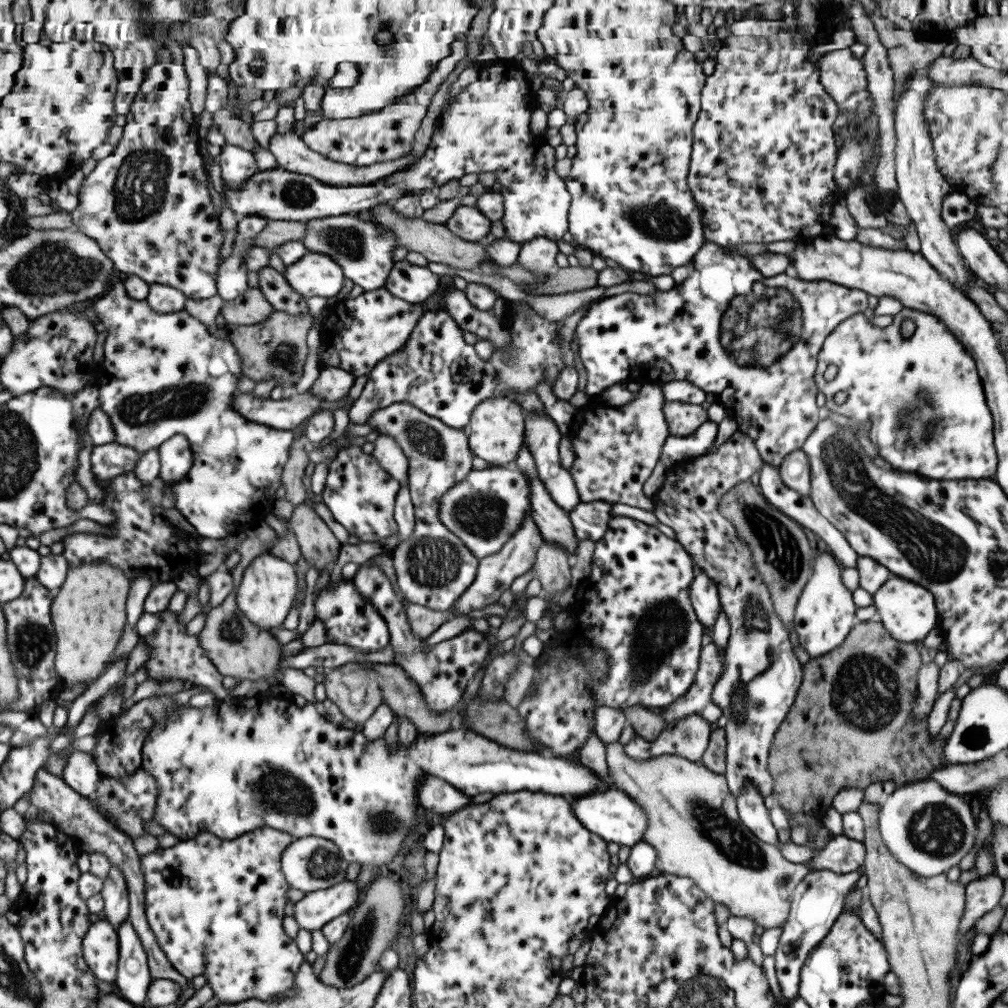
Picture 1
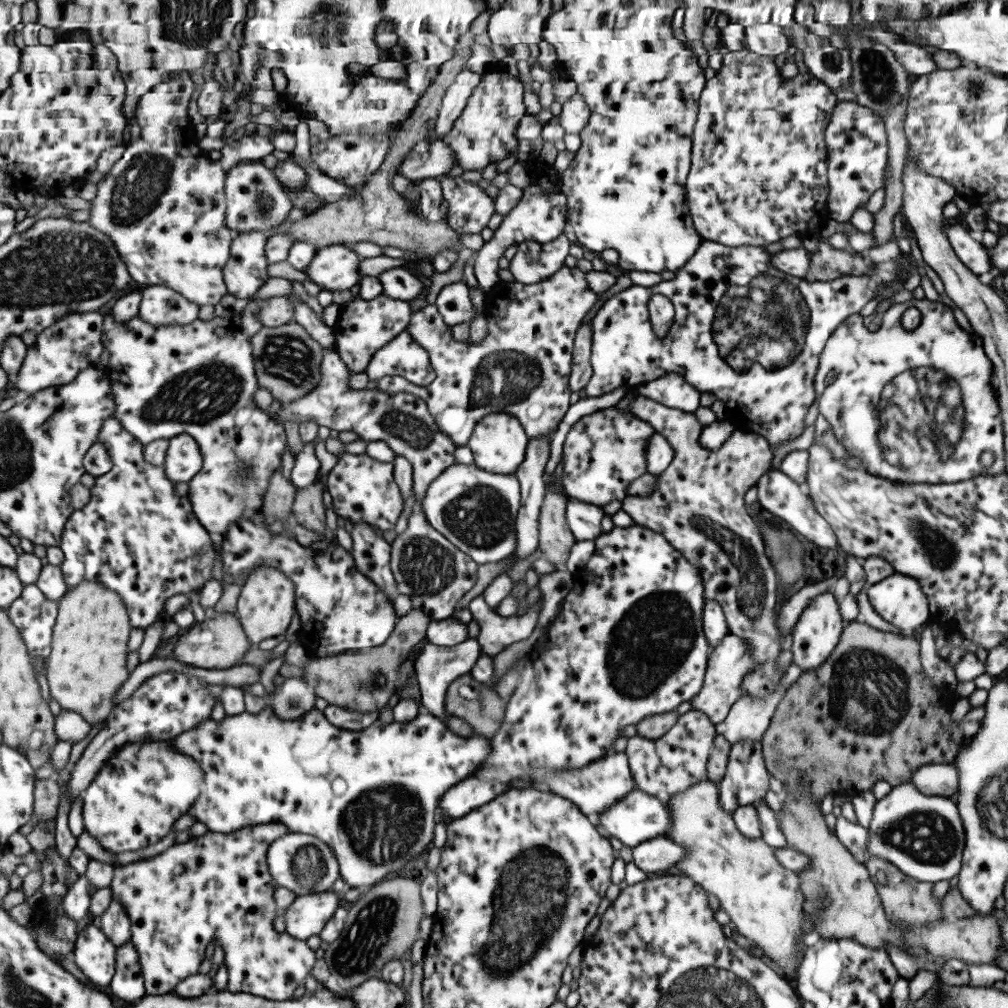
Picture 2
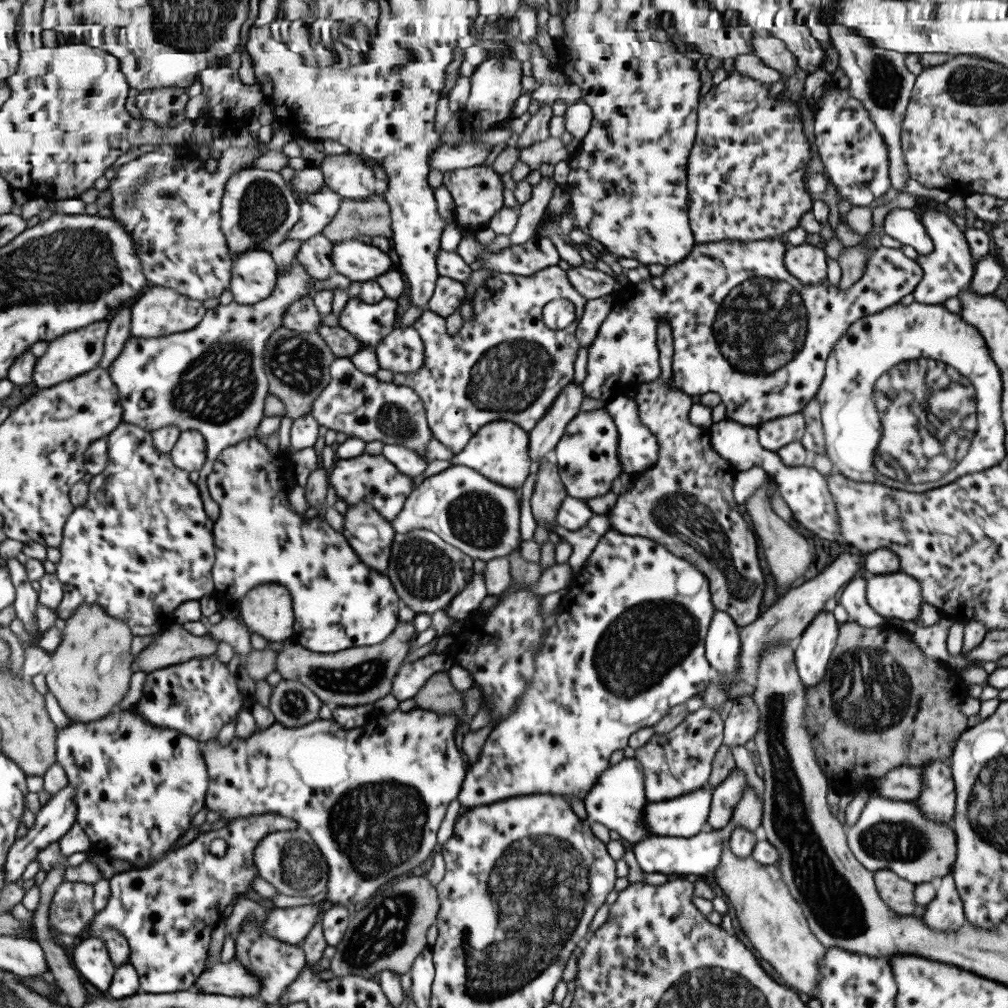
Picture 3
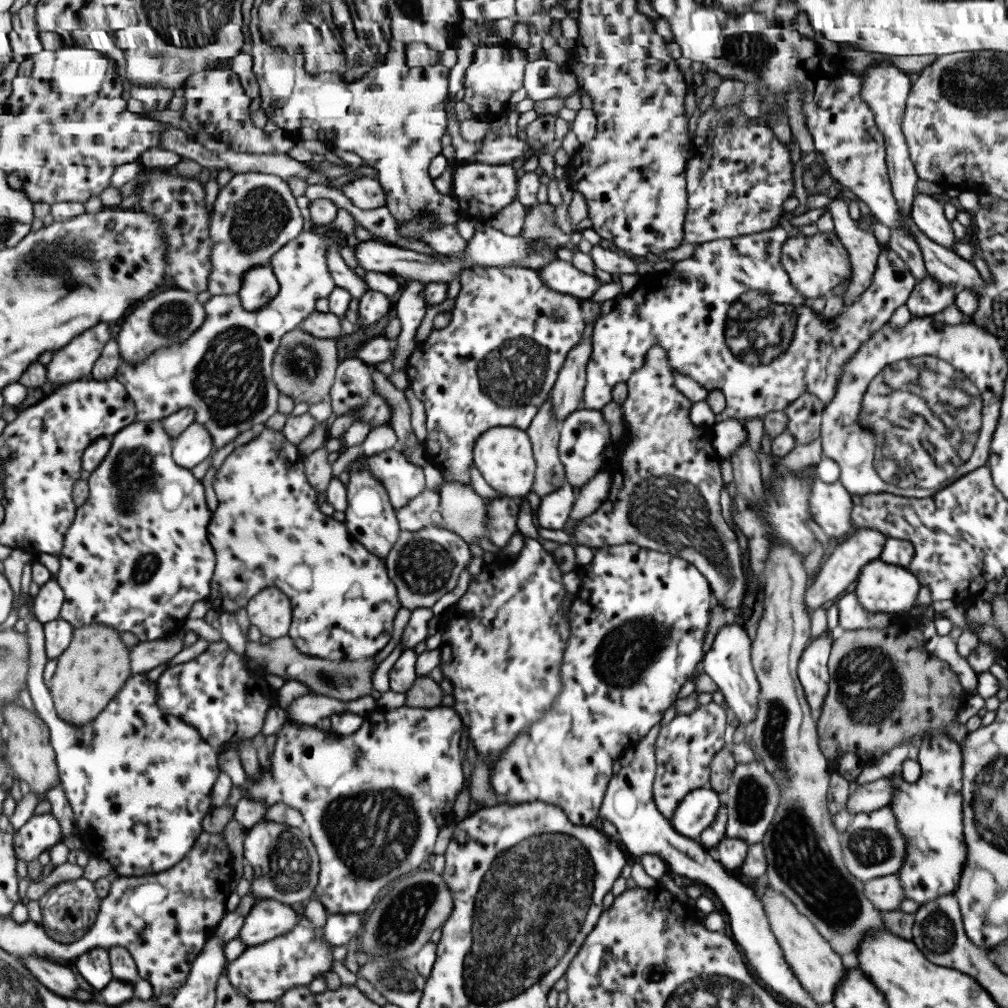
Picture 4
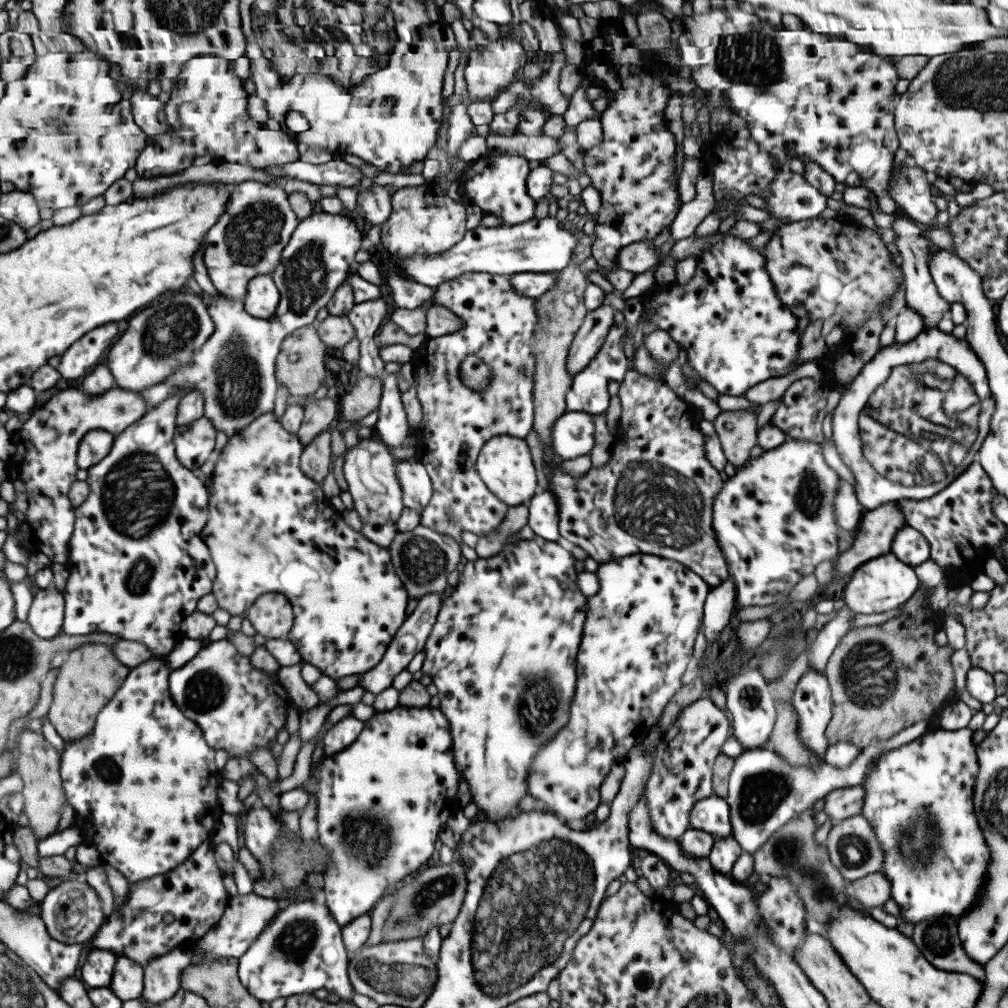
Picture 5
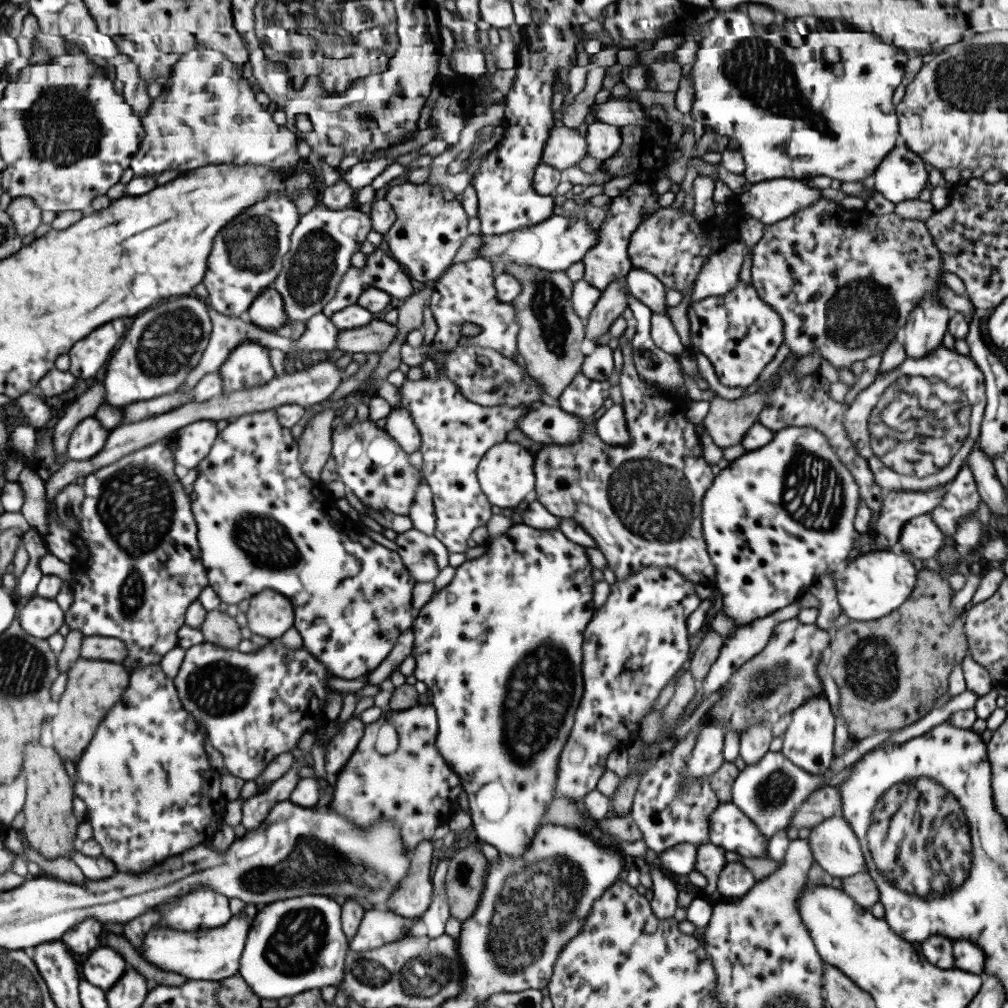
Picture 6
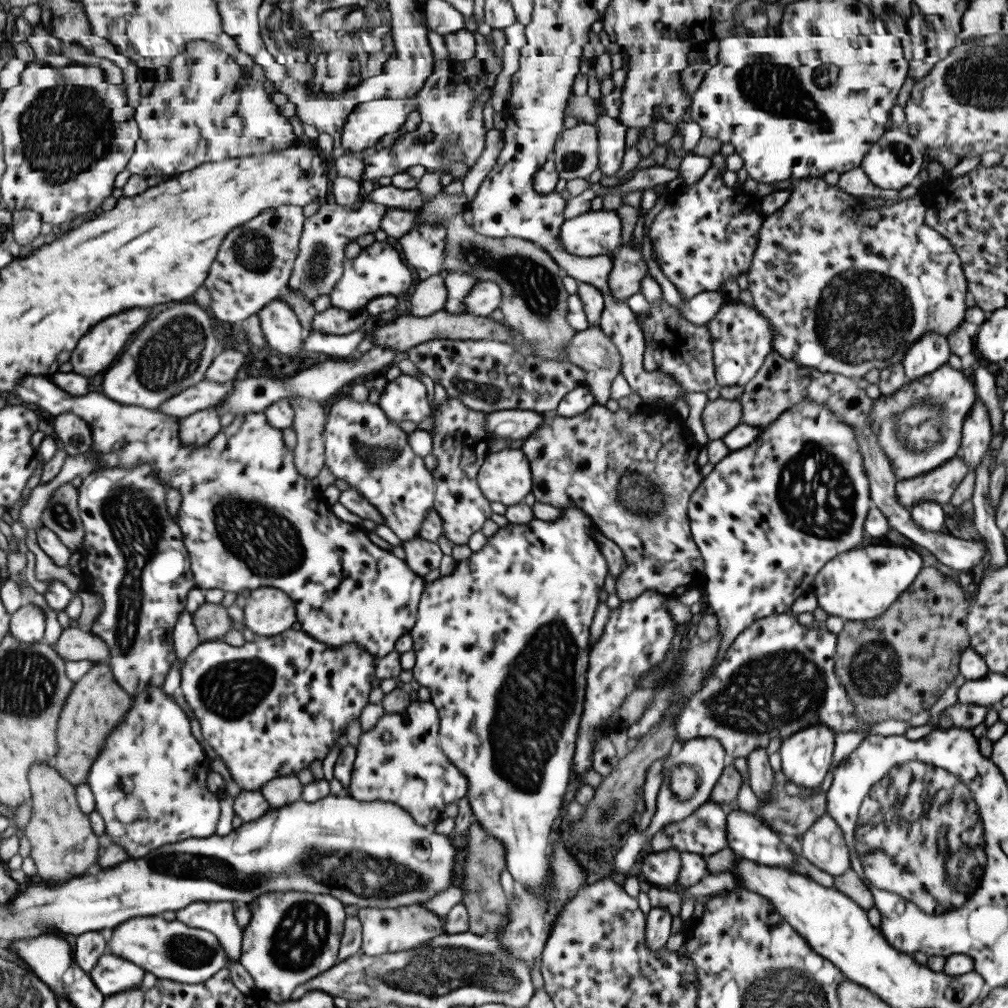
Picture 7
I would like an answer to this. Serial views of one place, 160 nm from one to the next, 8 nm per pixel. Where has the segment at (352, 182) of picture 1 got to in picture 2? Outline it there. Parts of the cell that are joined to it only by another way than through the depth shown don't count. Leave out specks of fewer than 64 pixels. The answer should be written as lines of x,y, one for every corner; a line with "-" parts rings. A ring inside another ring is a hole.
431,139
419,140
400,162
395,175
410,182
442,176
457,166
455,153
441,140

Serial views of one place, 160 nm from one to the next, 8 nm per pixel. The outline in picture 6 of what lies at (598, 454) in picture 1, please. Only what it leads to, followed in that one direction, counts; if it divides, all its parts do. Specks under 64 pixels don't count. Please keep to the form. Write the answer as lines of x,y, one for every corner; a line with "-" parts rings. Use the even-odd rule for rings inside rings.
538,405
518,420
518,432
539,444
572,444
582,433
582,419
558,406

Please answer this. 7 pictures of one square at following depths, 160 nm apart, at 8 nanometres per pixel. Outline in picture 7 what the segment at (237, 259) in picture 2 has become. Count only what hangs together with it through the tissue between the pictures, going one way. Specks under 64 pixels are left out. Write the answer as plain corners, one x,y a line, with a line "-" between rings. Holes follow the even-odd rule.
278,298
268,302
256,314
264,339
277,357
280,354
298,354
303,336
294,312

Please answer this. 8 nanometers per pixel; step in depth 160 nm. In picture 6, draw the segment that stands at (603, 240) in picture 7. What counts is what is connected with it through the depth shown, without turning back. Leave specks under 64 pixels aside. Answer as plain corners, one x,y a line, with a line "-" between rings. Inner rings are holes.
551,215
536,225
495,236
482,236
479,257
490,263
493,269
501,268
505,262
514,262
541,270
564,271
574,262
579,262
593,246
597,246
597,231
591,230
584,219
571,220

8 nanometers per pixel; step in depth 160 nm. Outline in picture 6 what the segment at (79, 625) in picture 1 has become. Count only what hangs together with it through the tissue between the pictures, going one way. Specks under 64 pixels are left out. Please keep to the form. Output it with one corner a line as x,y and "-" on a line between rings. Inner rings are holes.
81,658
68,671
65,691
58,701
58,713
49,722
48,740
64,759
76,764
96,735
97,728
128,689
131,672
121,663

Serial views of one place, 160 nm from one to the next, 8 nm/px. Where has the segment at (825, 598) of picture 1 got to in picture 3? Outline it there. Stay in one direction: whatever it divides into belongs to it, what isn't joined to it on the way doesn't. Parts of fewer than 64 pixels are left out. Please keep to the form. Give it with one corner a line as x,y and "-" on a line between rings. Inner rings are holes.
819,612
794,641
795,668
805,687
816,685
824,675
836,644
838,627
830,612

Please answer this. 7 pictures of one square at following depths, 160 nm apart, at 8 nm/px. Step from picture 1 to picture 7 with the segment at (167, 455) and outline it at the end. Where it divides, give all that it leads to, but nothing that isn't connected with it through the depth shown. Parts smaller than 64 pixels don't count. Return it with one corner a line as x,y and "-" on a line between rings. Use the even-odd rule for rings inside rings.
214,409
198,410
180,418
178,422
180,442
190,446
201,446
209,442
219,430
219,416

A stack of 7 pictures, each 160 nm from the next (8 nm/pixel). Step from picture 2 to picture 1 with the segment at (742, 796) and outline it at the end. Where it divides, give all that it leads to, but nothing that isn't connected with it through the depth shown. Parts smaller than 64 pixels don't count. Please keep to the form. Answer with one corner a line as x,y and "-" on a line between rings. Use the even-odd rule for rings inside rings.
735,431
725,443
719,445
715,453
688,458
666,470
664,481
657,491
658,499
654,501
654,511
652,512
661,524
665,524
673,530
674,539
692,558
694,567
699,567
710,578
709,582
715,584
720,609
723,610
727,622
729,622
725,660
723,660
720,675
713,683
710,699
719,708
721,716
725,718
725,726
723,726
726,738
724,777
735,798
745,783
754,784
762,798
772,793
773,779
766,767
768,750
777,727
787,716
787,711
794,701
803,675
802,666
799,665
792,652
787,630
783,629
783,623
777,619
777,615
773,611
769,591
752,566
749,549
745,546
742,538
736,536
735,529
717,510
716,505
726,490
738,482
749,480
749,476
753,472
760,471
762,464
762,458
753,441
746,434
-
762,675
770,678
771,692
765,692
765,690
763,692
761,690
747,692
745,683

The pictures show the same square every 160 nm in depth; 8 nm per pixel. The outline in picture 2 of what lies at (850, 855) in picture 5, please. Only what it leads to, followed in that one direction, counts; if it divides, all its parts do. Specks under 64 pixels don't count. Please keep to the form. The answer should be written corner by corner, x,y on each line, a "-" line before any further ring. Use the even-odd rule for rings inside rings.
913,783
891,788
872,808
867,843
868,858
881,858
902,874
919,882
949,880
959,872
964,849
964,830
953,797
925,795

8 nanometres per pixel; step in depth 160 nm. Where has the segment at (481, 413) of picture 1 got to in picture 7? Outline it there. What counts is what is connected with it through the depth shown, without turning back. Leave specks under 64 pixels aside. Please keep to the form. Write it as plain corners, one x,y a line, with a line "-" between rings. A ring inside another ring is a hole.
507,447
486,454
476,474
476,481
489,502
501,502
505,506
521,503
531,492
532,485
525,455
521,449

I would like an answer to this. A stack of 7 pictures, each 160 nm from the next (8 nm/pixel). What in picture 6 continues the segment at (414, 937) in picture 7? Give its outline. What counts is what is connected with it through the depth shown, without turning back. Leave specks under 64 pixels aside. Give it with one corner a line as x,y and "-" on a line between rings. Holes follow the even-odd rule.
369,909
364,911
361,920
359,921
357,930
353,933
353,936
350,938
348,942
348,950
361,952
366,950
371,950
377,947
380,947
382,944
387,944
388,942
393,942
394,940
399,940
401,937
405,935
409,935
411,928
417,923
414,922
412,926
406,926
406,917
399,916
398,914
393,914
389,910
377,910
377,909

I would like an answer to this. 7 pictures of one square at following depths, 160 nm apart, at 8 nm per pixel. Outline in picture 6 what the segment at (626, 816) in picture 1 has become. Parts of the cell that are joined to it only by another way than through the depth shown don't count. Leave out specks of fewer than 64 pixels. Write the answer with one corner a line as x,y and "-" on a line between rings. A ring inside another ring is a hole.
719,803
708,816
708,842
747,858
766,858
767,840
733,803

